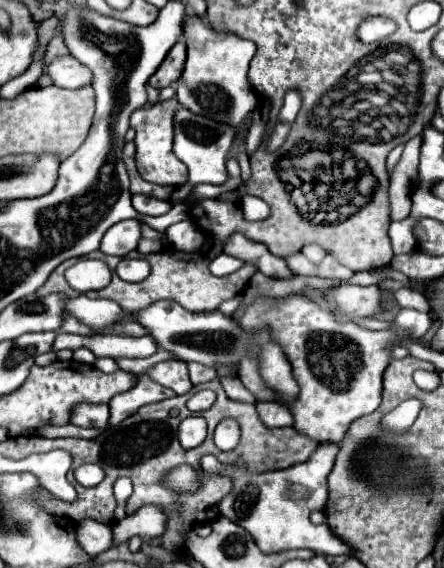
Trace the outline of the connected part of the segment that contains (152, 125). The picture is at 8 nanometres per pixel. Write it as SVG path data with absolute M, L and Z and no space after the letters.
M166 100L148 108L140 108L132 114L130 126L136 130L136 166L144 180L154 184L172 184L182 186L188 182L188 170L186 166L174 156L172 152L172 138L174 138L174 114L178 110L178 100Z

